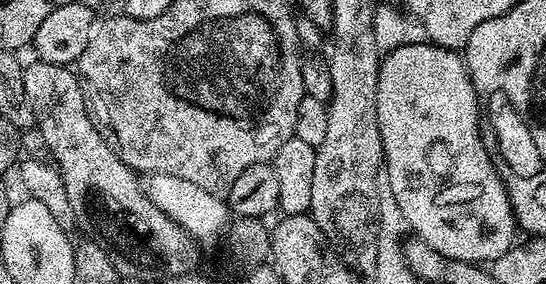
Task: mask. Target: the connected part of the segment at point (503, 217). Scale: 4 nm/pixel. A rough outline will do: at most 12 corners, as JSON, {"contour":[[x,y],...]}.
{"contour":[[455,49],[383,54],[383,168],[451,261],[511,249],[516,215]]}

